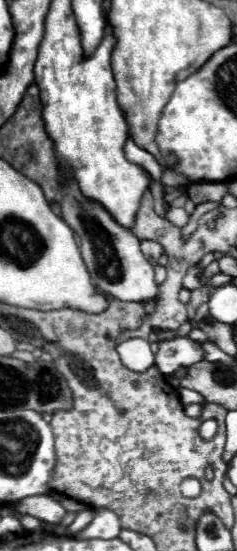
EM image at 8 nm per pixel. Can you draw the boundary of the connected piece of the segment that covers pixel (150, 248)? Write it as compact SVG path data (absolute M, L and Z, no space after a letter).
M141 240L141 252L145 254L145 258L151 262L151 264L157 264L159 256L163 254L163 248L159 244L155 244L153 240Z

